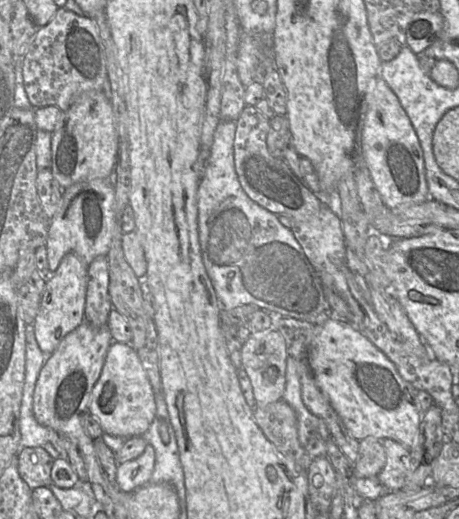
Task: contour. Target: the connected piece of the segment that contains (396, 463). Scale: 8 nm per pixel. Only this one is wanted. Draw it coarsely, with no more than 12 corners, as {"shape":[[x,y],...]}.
{"shape":[[380,441],[386,463],[377,478],[387,490],[402,490],[411,469],[410,450]]}

